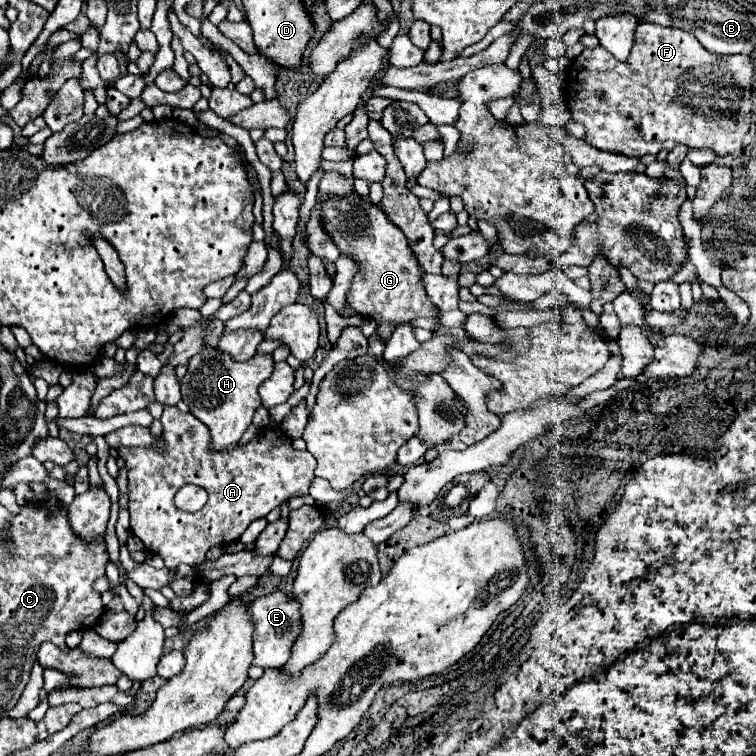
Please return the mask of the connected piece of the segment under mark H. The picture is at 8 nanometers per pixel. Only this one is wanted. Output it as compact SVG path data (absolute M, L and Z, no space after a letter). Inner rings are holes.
M203 348L187 364L187 374L181 380L183 402L189 406L189 412L197 416L211 434L211 450L229 450L235 448L243 432L249 428L255 410L261 406L259 386L273 372L271 356L257 354L245 362L235 362L231 356L219 352L217 348Z

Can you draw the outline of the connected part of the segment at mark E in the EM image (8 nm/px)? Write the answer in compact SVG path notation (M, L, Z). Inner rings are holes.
M273 592L267 596L259 596L249 604L251 620L255 626L253 632L253 652L255 652L255 666L261 668L281 668L289 654L293 640L301 632L301 620L299 620L299 604L293 602L283 592Z

